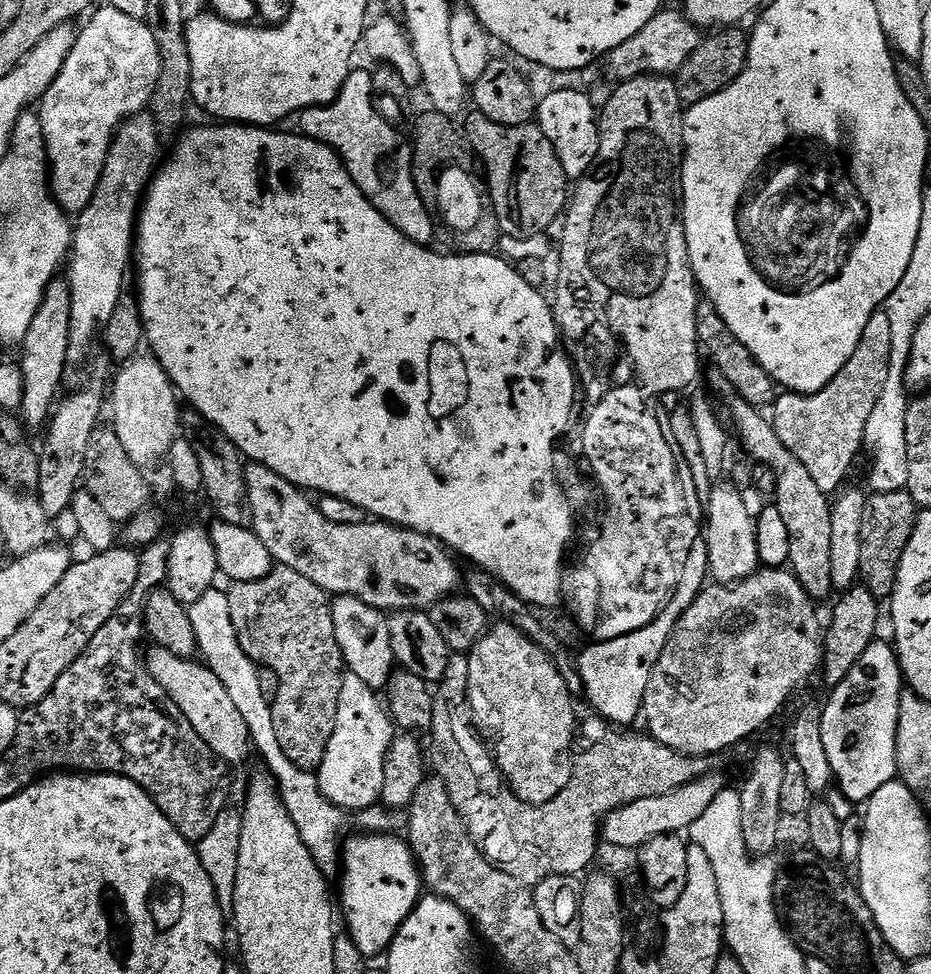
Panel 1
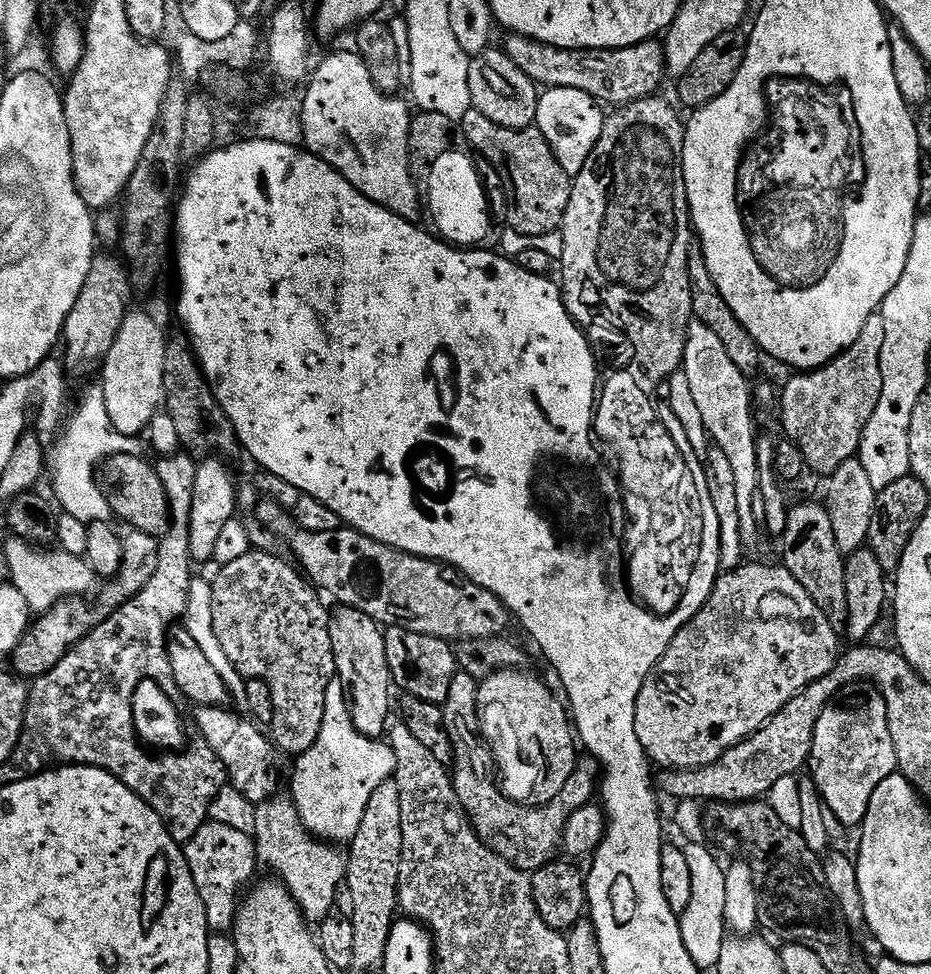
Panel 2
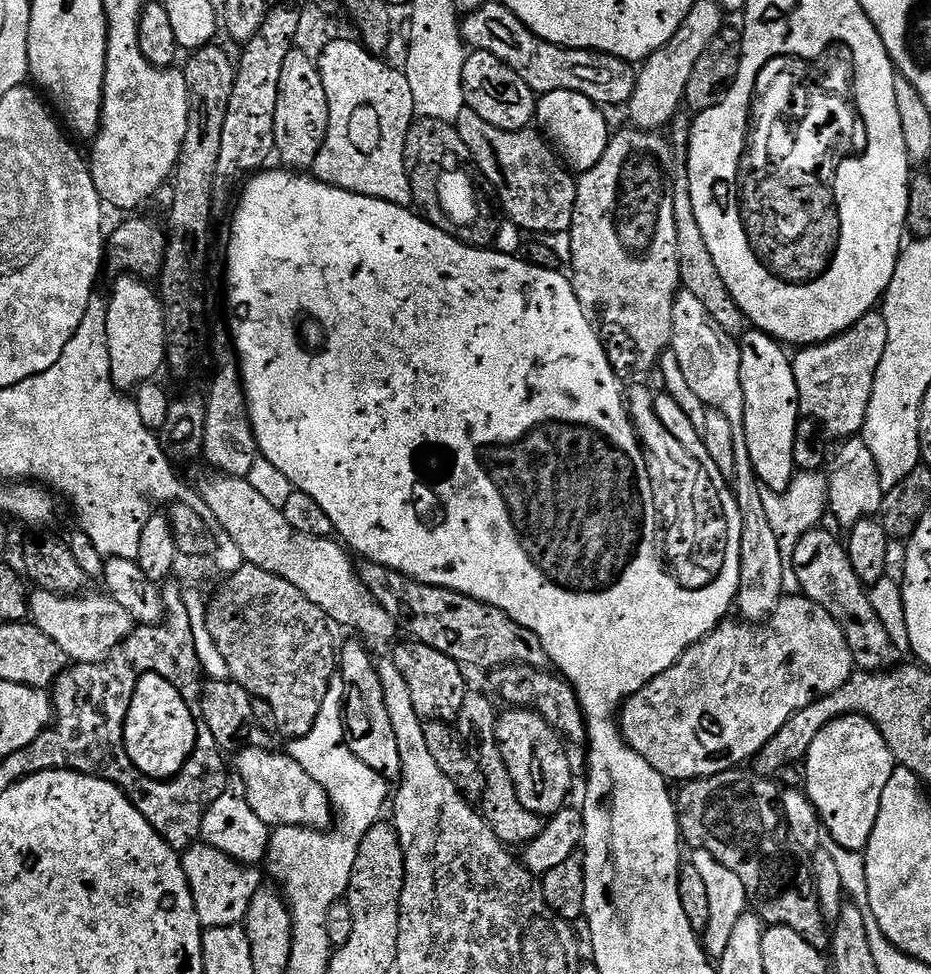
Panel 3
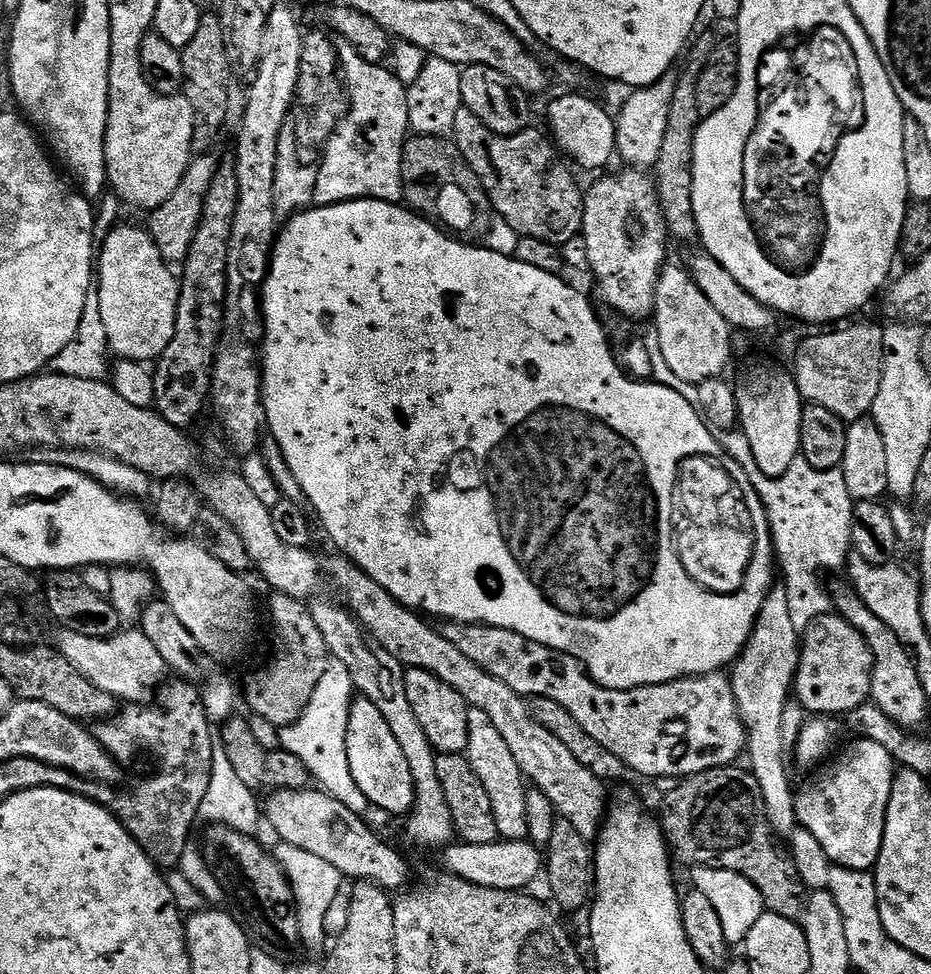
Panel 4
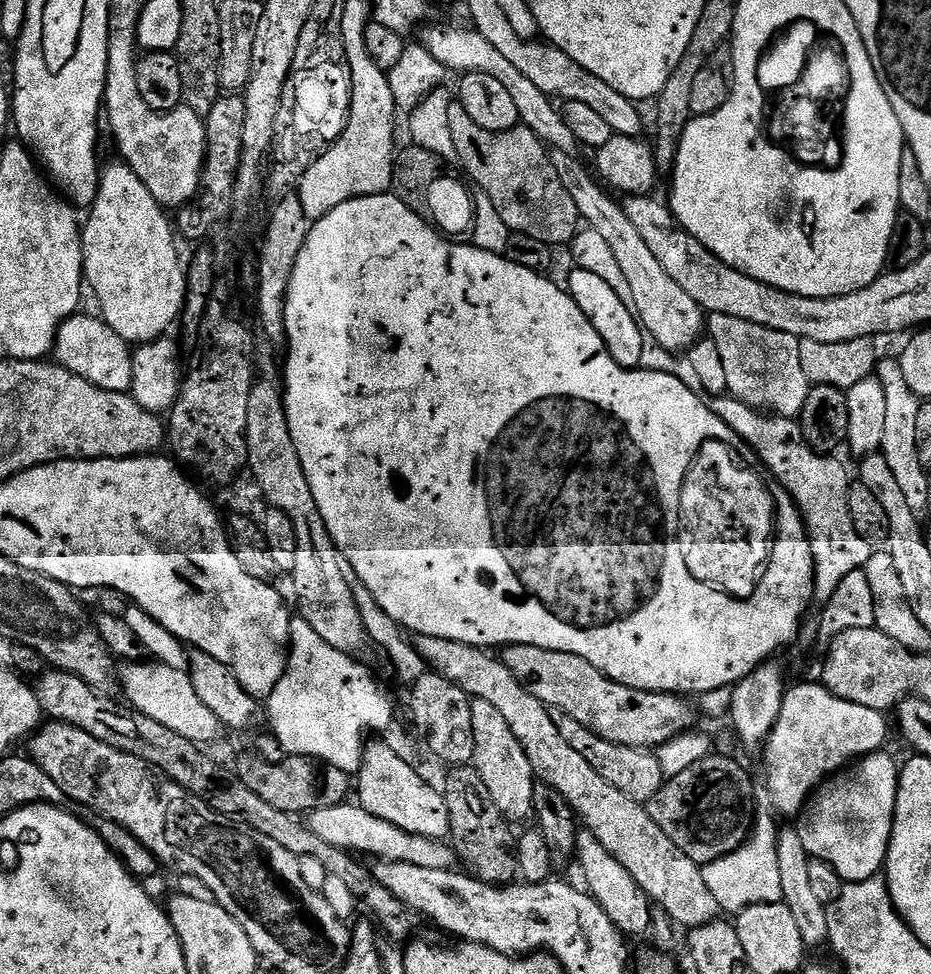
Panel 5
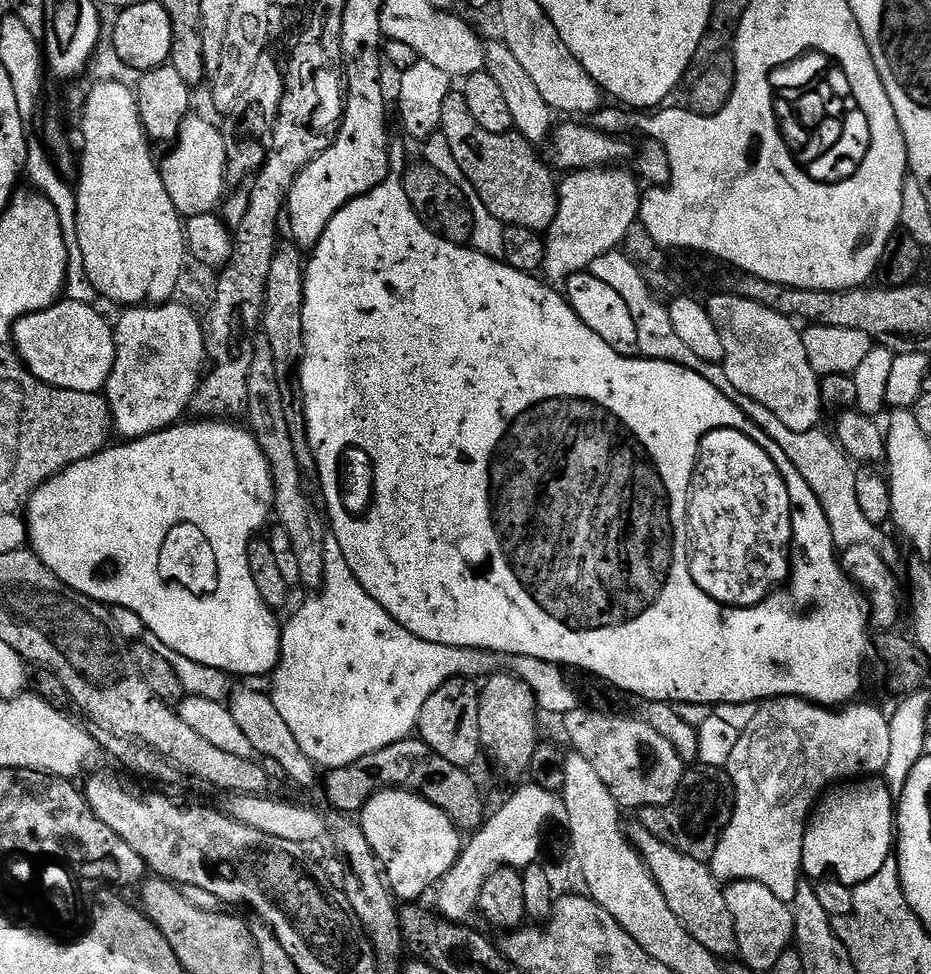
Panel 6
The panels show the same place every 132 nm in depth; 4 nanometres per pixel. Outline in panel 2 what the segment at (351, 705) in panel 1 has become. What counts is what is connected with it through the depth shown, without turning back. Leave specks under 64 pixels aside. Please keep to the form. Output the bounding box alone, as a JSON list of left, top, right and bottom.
[290,679,396,842]

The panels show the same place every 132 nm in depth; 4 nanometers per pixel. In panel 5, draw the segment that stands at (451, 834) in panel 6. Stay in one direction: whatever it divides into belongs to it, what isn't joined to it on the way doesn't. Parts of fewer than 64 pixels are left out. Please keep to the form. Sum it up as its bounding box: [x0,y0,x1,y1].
[358,739,450,840]

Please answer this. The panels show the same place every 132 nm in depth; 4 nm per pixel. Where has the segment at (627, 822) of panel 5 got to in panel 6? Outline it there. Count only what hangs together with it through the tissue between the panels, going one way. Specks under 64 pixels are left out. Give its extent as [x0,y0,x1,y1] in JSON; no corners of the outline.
[627,822,736,957]

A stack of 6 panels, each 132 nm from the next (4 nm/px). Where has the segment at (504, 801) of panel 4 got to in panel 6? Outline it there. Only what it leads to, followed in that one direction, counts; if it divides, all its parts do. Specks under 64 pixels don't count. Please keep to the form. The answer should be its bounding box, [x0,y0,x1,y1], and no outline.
[478,674,538,776]

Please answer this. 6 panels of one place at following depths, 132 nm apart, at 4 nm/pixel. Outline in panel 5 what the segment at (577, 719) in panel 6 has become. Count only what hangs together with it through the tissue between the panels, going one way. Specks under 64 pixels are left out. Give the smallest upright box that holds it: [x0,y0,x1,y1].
[551,708,665,805]

